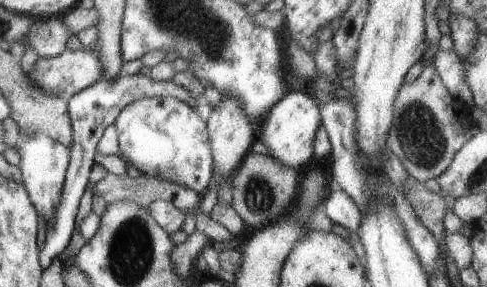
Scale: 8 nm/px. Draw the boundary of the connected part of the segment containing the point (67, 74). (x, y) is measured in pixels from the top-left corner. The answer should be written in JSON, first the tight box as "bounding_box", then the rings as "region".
{"bounding_box":[27,49,104,101],"region":[[[85,49],[63,50],[54,58],[39,58],[35,69],[27,74],[44,92],[69,101],[75,94],[104,77],[100,53]]]}

